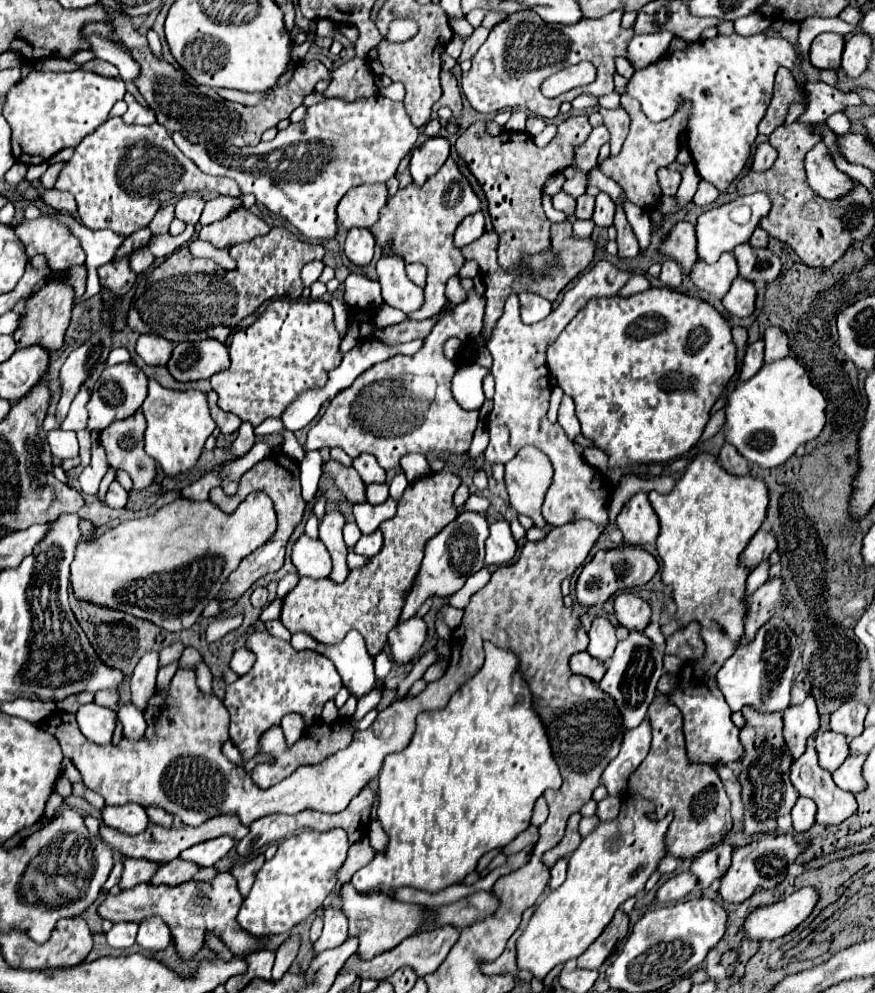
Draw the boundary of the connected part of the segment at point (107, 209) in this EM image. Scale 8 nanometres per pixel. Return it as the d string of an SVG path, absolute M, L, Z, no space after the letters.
M111 117L93 135L81 141L61 169L53 189L69 191L75 197L77 215L87 229L111 229L125 237L151 223L161 207L161 191L163 195L193 191L213 191L227 197L243 195L239 185L229 177L207 175L189 161L163 125L125 125L121 117Z

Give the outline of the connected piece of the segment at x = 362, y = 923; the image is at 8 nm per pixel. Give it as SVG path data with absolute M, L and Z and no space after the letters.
M345 883L339 891L341 899L341 909L349 917L349 935L347 937L357 937L359 939L359 949L357 955L365 957L375 957L377 953L383 953L385 949L393 949L399 945L405 937L411 937L425 921L427 921L427 909L415 903L401 903L391 899L385 893L357 893L351 883Z

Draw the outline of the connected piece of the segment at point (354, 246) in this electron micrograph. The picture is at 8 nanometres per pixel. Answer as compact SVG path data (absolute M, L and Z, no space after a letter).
M351 229L345 241L345 255L355 265L369 265L373 259L375 239L369 229Z

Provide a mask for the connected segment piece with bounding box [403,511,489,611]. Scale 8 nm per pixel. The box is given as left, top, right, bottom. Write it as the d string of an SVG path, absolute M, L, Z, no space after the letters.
M465 511L461 513L453 523L449 523L429 545L425 545L425 557L421 561L421 569L417 573L415 585L405 601L403 609L417 611L425 599L437 595L437 597L451 597L457 593L463 585L465 579L473 573L477 573L485 563L485 539L489 535L489 523L481 513L471 513Z

